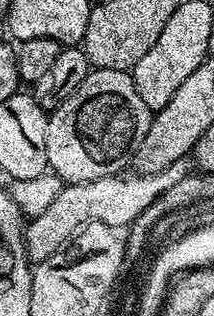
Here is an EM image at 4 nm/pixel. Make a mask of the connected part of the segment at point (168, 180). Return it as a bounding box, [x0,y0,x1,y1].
[25,159,192,266]

